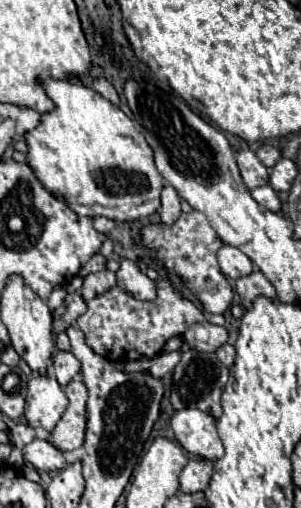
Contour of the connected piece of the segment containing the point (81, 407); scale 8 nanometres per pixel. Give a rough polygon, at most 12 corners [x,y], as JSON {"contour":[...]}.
{"contour":[[66,385],[68,409],[48,441],[62,451],[82,447],[88,389]]}

